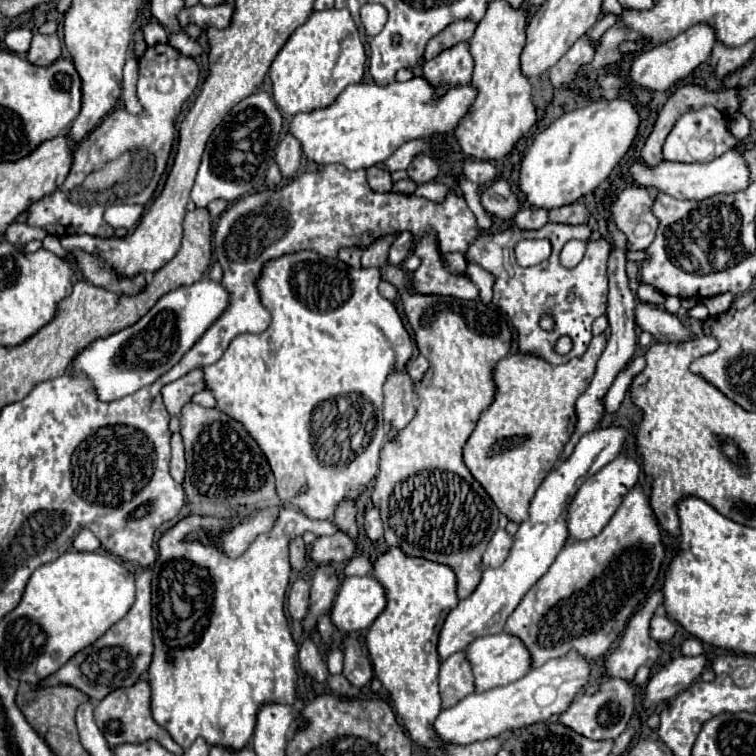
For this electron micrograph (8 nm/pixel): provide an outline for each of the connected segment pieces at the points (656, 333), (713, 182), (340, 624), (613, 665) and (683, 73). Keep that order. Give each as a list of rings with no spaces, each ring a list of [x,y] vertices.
[[[637,303],[635,305],[635,323],[641,331],[649,331],[655,341],[683,341],[693,337],[683,323],[667,313],[665,309],[659,309],[651,303]]]
[[[733,149],[723,153],[721,157],[709,161],[709,163],[675,163],[675,161],[661,161],[657,165],[645,165],[645,163],[633,163],[627,171],[627,179],[639,187],[645,189],[653,189],[653,191],[661,191],[667,193],[675,199],[705,199],[705,197],[713,197],[717,193],[735,193],[745,189],[745,185],[749,183],[749,171],[747,165],[743,161],[743,155]]]
[[[345,577],[331,607],[331,621],[343,633],[363,631],[383,611],[385,603],[385,591],[375,577]]]
[[[657,589],[657,591],[649,593],[647,599],[645,599],[645,603],[629,617],[627,627],[625,627],[625,631],[623,631],[623,637],[621,637],[617,649],[613,649],[613,651],[605,657],[603,677],[619,677],[619,679],[631,683],[631,681],[635,679],[635,671],[637,671],[641,665],[647,665],[647,667],[655,667],[655,665],[657,665],[657,661],[659,661],[661,655],[663,655],[663,649],[661,649],[661,645],[659,645],[655,639],[651,639],[651,635],[649,635],[649,621],[651,621],[653,613],[657,611],[657,607],[659,607],[661,603],[663,603],[663,591]]]
[[[701,23],[701,25],[693,25],[689,27],[685,33],[677,35],[675,39],[663,43],[663,45],[655,45],[649,47],[645,51],[641,51],[631,67],[629,67],[629,81],[643,87],[643,89],[651,89],[651,91],[665,91],[669,89],[673,83],[685,79],[689,73],[693,73],[695,67],[699,67],[701,63],[705,63],[711,55],[711,49],[715,45],[715,33],[709,25]]]

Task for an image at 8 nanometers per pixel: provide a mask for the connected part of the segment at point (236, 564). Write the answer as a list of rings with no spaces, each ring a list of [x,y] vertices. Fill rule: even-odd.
[[[241,505],[241,507],[235,507],[231,511],[231,515],[187,515],[183,517],[179,523],[175,523],[171,529],[167,529],[159,543],[157,543],[157,561],[153,563],[153,583],[151,583],[151,599],[153,599],[153,645],[155,645],[155,651],[153,651],[153,661],[149,665],[149,685],[151,685],[151,711],[153,711],[153,719],[165,727],[169,731],[169,735],[183,747],[183,749],[189,749],[189,745],[195,741],[195,737],[203,737],[209,745],[225,745],[225,747],[231,747],[231,749],[243,749],[251,735],[253,735],[253,729],[255,729],[255,715],[259,711],[259,707],[263,703],[285,703],[285,701],[295,701],[295,679],[297,679],[297,645],[293,643],[293,637],[291,637],[291,631],[289,631],[289,625],[287,625],[287,619],[285,619],[285,611],[283,611],[283,603],[285,603],[285,591],[287,591],[287,585],[289,585],[289,575],[291,575],[291,565],[289,565],[289,543],[295,539],[295,537],[301,537],[305,531],[315,531],[317,535],[333,535],[335,531],[339,531],[339,527],[331,521],[311,521],[309,517],[305,517],[301,511],[297,511],[295,507],[285,507],[279,511],[275,523],[273,523],[273,529],[259,535],[251,545],[249,549],[237,557],[237,559],[231,559],[219,545],[203,545],[201,541],[189,541],[187,535],[193,533],[193,531],[199,531],[203,529],[211,539],[217,539],[221,533],[223,533],[223,525],[239,525],[241,521],[245,521],[247,517],[251,515],[251,509]]]

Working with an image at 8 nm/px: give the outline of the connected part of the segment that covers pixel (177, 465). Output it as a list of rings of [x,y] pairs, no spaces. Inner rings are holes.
[[[173,433],[171,435],[171,477],[175,481],[183,481],[185,475],[185,457],[183,457],[183,443],[181,443],[181,435]]]

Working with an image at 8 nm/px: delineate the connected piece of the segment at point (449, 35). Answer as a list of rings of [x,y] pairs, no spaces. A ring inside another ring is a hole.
[[[461,19],[461,21],[455,21],[451,25],[447,25],[441,33],[437,33],[429,43],[427,43],[427,49],[425,49],[425,55],[423,59],[433,59],[437,57],[437,53],[441,53],[441,49],[447,49],[447,47],[453,47],[455,43],[461,43],[461,41],[469,41],[475,33],[475,23],[471,19]]]

